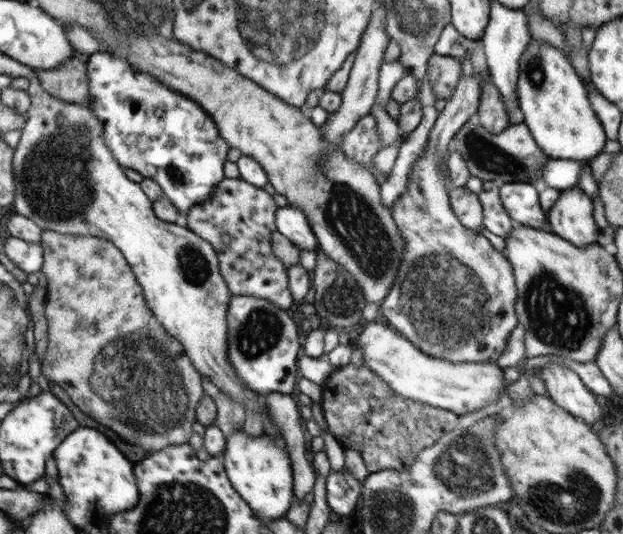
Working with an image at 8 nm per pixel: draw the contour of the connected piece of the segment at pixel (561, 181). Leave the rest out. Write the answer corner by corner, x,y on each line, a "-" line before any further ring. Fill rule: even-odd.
548,159
541,168
540,186
566,190
578,187
582,166
588,166
592,160
567,160
560,163
557,159

